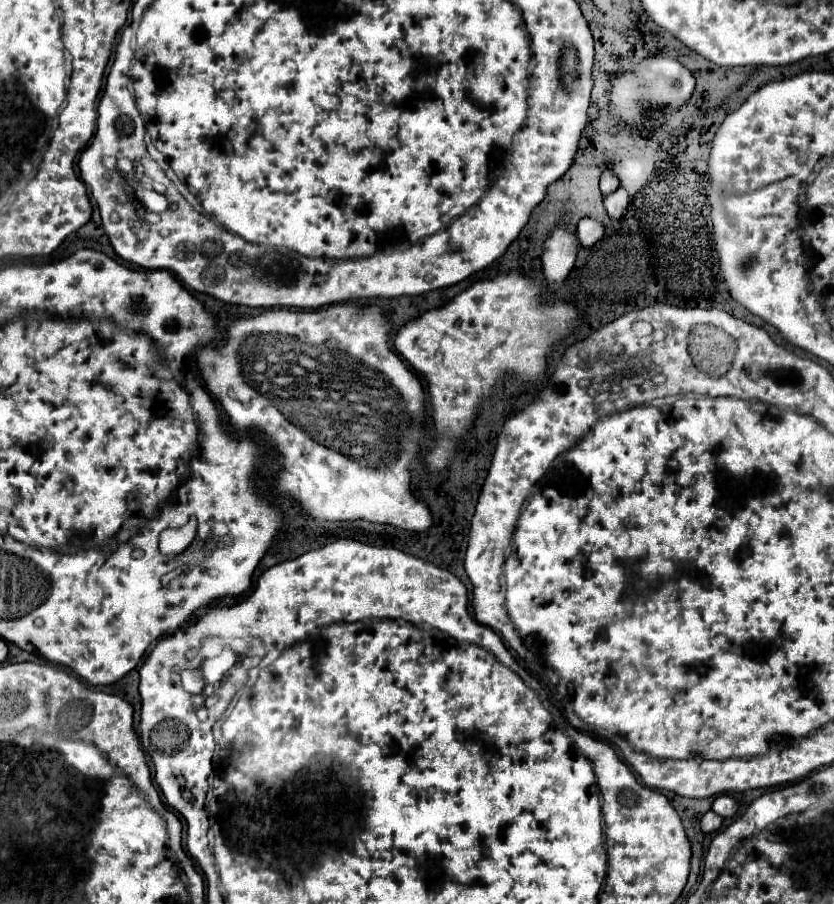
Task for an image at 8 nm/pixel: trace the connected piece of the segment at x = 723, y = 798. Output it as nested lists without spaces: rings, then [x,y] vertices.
[[[719,795],[715,801],[713,801],[713,811],[717,815],[721,815],[723,819],[731,819],[735,813],[737,813],[737,803],[733,797],[729,795]]]

